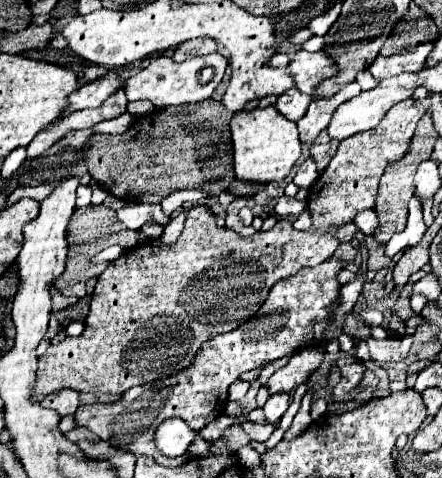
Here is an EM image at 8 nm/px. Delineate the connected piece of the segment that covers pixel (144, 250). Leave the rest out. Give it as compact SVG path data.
M403 100L395 104L383 122L375 130L355 134L355 138L345 138L339 144L337 154L329 162L327 170L317 178L309 188L307 210L311 212L313 226L311 230L297 231L287 219L279 219L267 232L255 232L253 236L239 236L229 228L219 228L213 222L213 214L205 206L189 208L185 220L185 230L173 246L159 246L155 240L145 240L135 248L123 250L119 258L109 262L103 274L97 278L91 312L85 320L85 332L79 338L67 336L61 344L49 346L49 350L39 358L37 380L31 396L35 400L45 398L47 394L59 388L71 388L77 392L107 392L107 394L125 394L133 386L143 386L179 370L187 370L195 354L201 350L201 344L213 336L231 332L243 322L253 318L259 306L265 302L273 284L283 278L289 278L301 268L317 266L319 262L333 256L341 244L335 238L335 230L353 222L353 218L363 210L375 208L377 186L383 170L407 154L415 126L419 118L425 116L425 108L417 100Z

